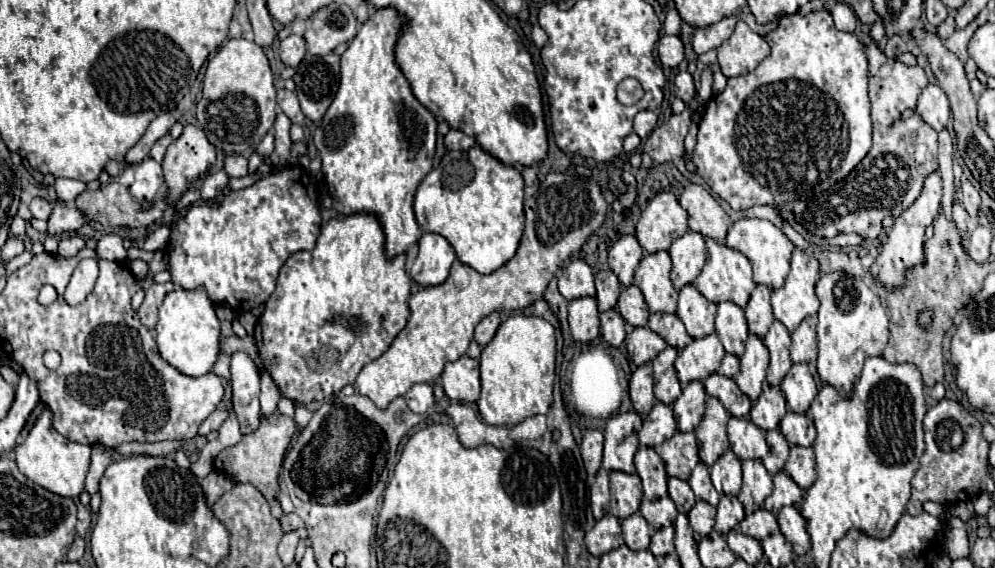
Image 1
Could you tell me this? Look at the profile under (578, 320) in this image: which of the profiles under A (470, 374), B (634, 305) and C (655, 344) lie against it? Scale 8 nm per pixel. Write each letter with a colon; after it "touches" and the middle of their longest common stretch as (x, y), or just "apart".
A: apart
B: apart
C: apart

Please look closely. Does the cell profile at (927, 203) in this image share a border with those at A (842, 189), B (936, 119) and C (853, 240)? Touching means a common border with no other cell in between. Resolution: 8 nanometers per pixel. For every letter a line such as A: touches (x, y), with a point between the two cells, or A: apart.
A: touches (918, 196)
B: apart
C: apart

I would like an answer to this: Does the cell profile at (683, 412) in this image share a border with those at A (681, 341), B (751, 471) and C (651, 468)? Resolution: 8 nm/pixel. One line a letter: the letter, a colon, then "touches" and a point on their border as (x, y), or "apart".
A: apart
B: apart
C: apart

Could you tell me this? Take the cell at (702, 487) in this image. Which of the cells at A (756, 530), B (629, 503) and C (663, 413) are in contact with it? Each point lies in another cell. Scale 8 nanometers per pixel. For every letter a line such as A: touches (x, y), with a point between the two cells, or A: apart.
A: apart
B: apart
C: apart

